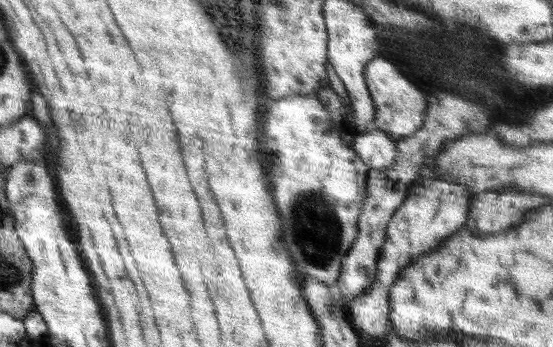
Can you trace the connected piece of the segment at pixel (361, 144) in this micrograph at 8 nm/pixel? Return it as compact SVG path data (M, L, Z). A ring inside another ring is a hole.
M371 129L358 133L352 148L370 170L390 168L398 156L397 140L385 131Z

